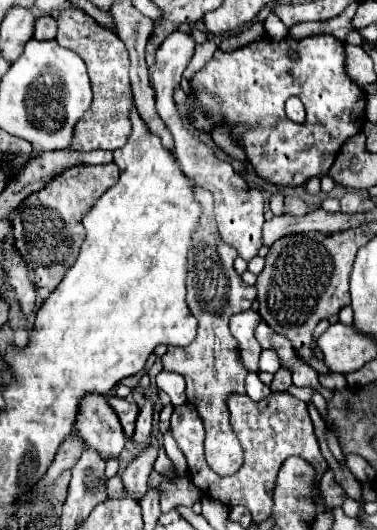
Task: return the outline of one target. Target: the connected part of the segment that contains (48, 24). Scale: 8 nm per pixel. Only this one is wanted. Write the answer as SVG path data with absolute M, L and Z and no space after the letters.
M40 16L34 24L34 38L36 40L54 40L58 30L58 22L52 16Z

